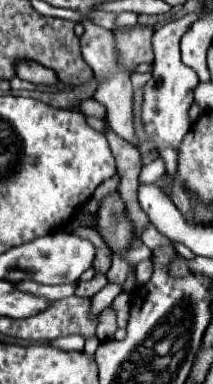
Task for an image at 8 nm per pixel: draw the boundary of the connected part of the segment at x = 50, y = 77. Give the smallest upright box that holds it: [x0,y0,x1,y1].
[17,62,59,86]

